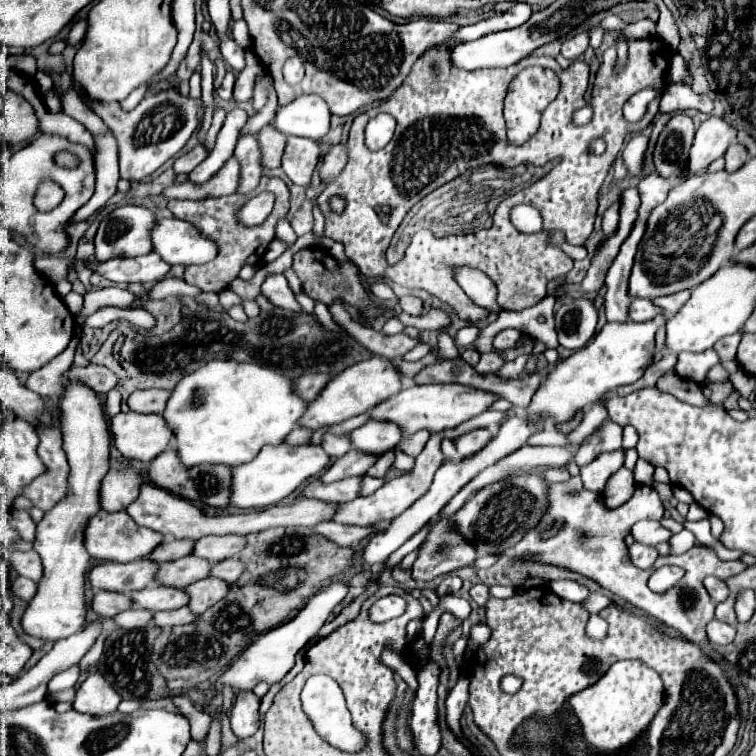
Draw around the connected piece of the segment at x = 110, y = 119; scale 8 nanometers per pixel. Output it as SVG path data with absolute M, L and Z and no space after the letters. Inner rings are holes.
M177 88L161 90L157 94L145 96L139 106L131 112L123 112L119 104L93 104L87 102L89 108L101 116L101 120L111 128L117 146L119 146L119 168L121 178L135 182L153 174L159 166L163 166L169 158L173 158L193 136L199 126L199 108L201 100L191 96L183 96Z

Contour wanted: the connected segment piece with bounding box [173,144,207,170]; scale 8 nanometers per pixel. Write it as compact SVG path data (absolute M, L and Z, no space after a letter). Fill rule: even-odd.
M199 144L199 146L195 146L191 152L187 152L185 156L181 156L181 158L173 164L173 168L175 168L175 170L193 170L193 168L201 162L203 156L207 156L207 148L205 148L203 144Z

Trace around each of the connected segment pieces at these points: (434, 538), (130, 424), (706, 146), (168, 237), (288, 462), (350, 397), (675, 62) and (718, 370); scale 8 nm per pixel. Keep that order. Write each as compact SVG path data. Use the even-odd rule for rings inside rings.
M441 516L429 528L427 538L419 546L419 556L411 568L411 576L415 580L433 580L435 576L471 566L475 560L475 544L461 536L453 524L453 516Z
M119 412L117 416L111 418L109 430L115 448L127 460L139 462L151 462L157 454L161 454L169 446L173 436L161 414Z
M709 116L701 122L689 154L689 174L705 170L713 160L721 158L735 138L737 130L721 116Z
M157 218L151 230L153 252L169 264L205 264L217 256L217 246L197 228L177 218Z
M265 446L255 460L231 468L231 494L229 504L231 508L241 510L253 510L253 508L267 508L273 504L279 504L289 494L293 494L303 482L307 482L311 476L319 474L329 462L329 456L323 452L321 446Z
M373 356L369 360L357 362L345 368L343 372L335 374L333 380L329 380L327 386L317 394L317 398L307 404L307 410L297 420L297 426L315 432L323 426L339 424L343 420L349 420L353 416L367 412L367 408L377 406L381 400L387 400L399 390L401 390L401 374L395 370L395 366L383 356Z
M675 54L673 60L671 60L671 66L669 66L669 80L671 80L673 84L677 84L677 82L689 84L689 82L691 82L689 64L685 62L685 58L683 58L681 54Z
M717 364L717 366L713 366L711 372L707 374L707 380L709 380L709 382L731 382L729 376L731 376L731 374L729 374L721 364Z

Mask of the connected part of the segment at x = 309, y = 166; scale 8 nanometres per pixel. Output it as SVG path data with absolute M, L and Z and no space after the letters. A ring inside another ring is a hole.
M289 136L289 144L285 148L281 168L293 184L309 186L313 170L319 166L319 158L321 158L319 142L309 138Z

